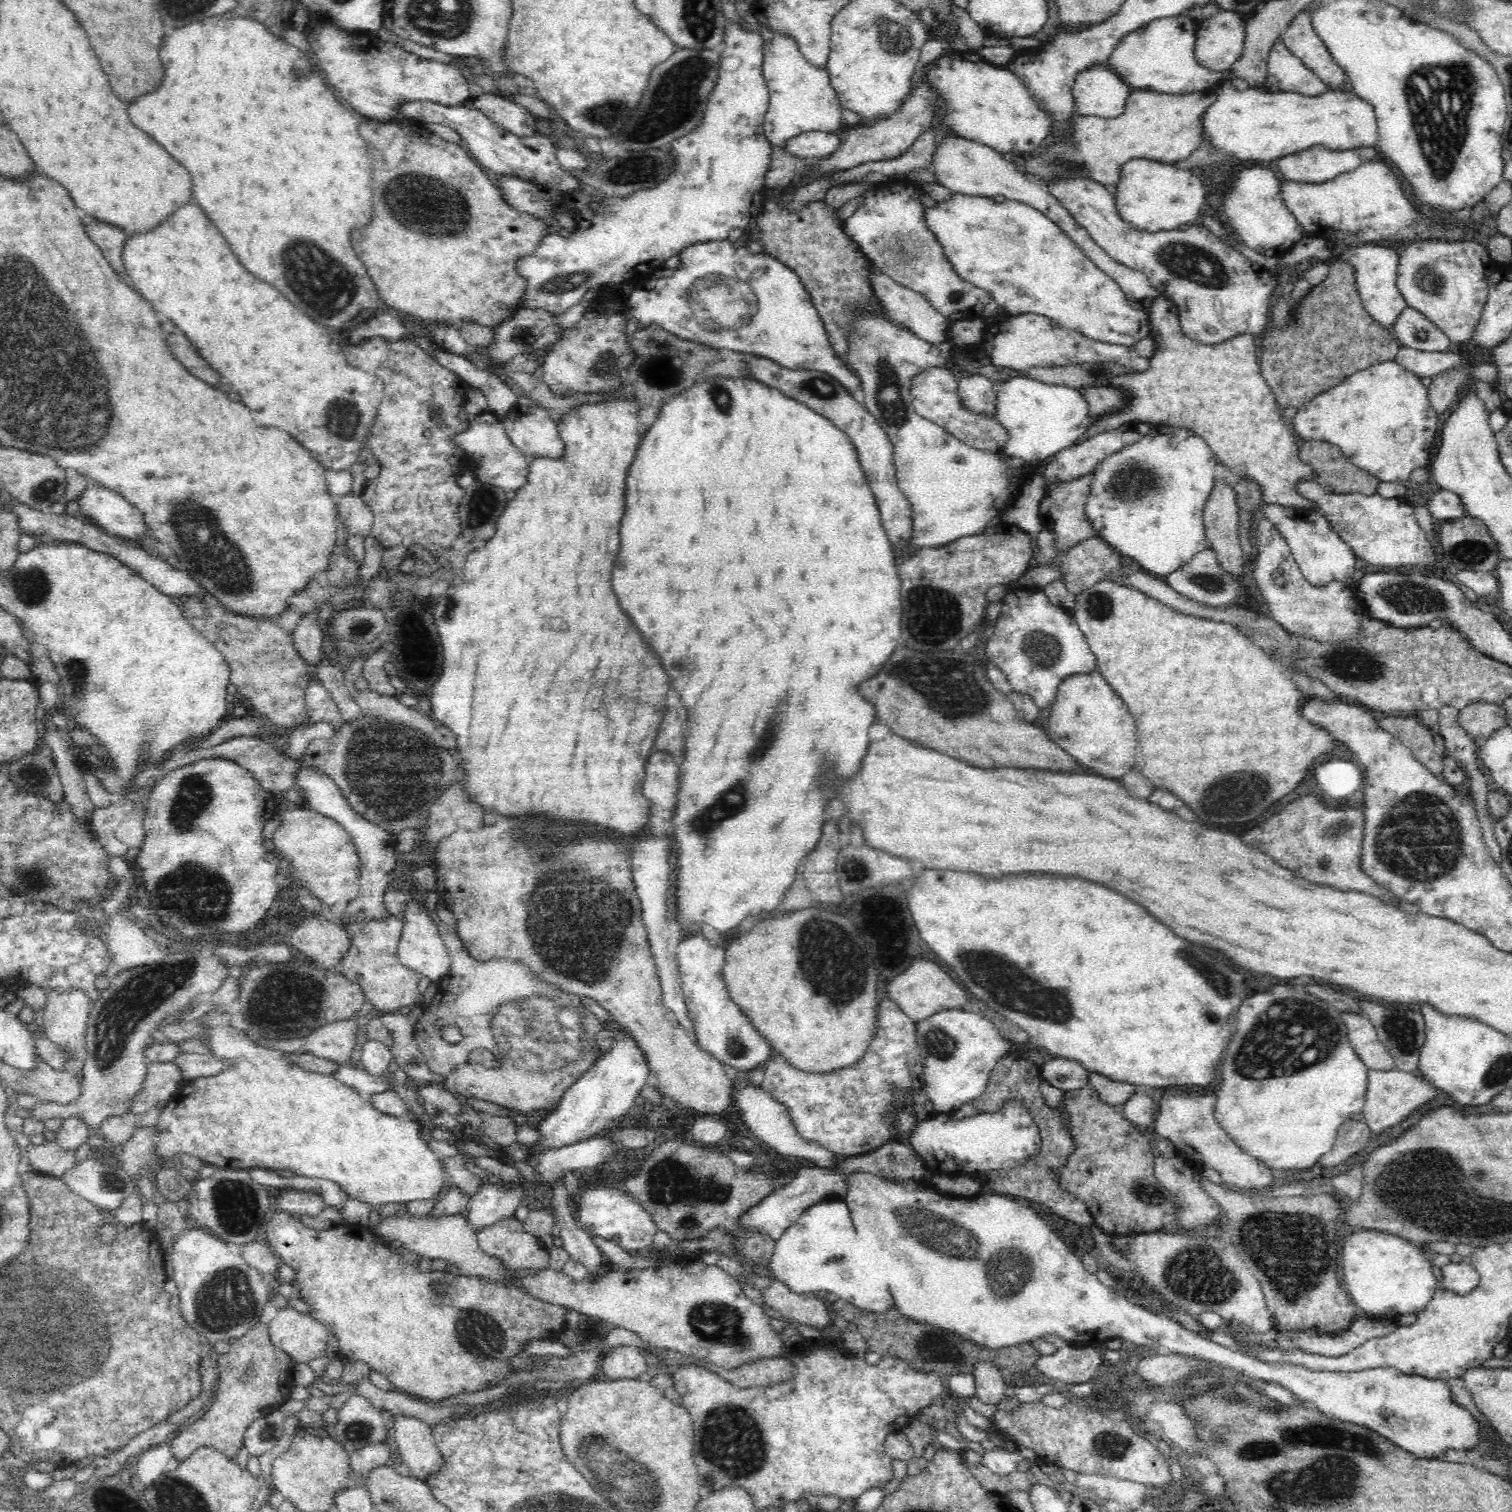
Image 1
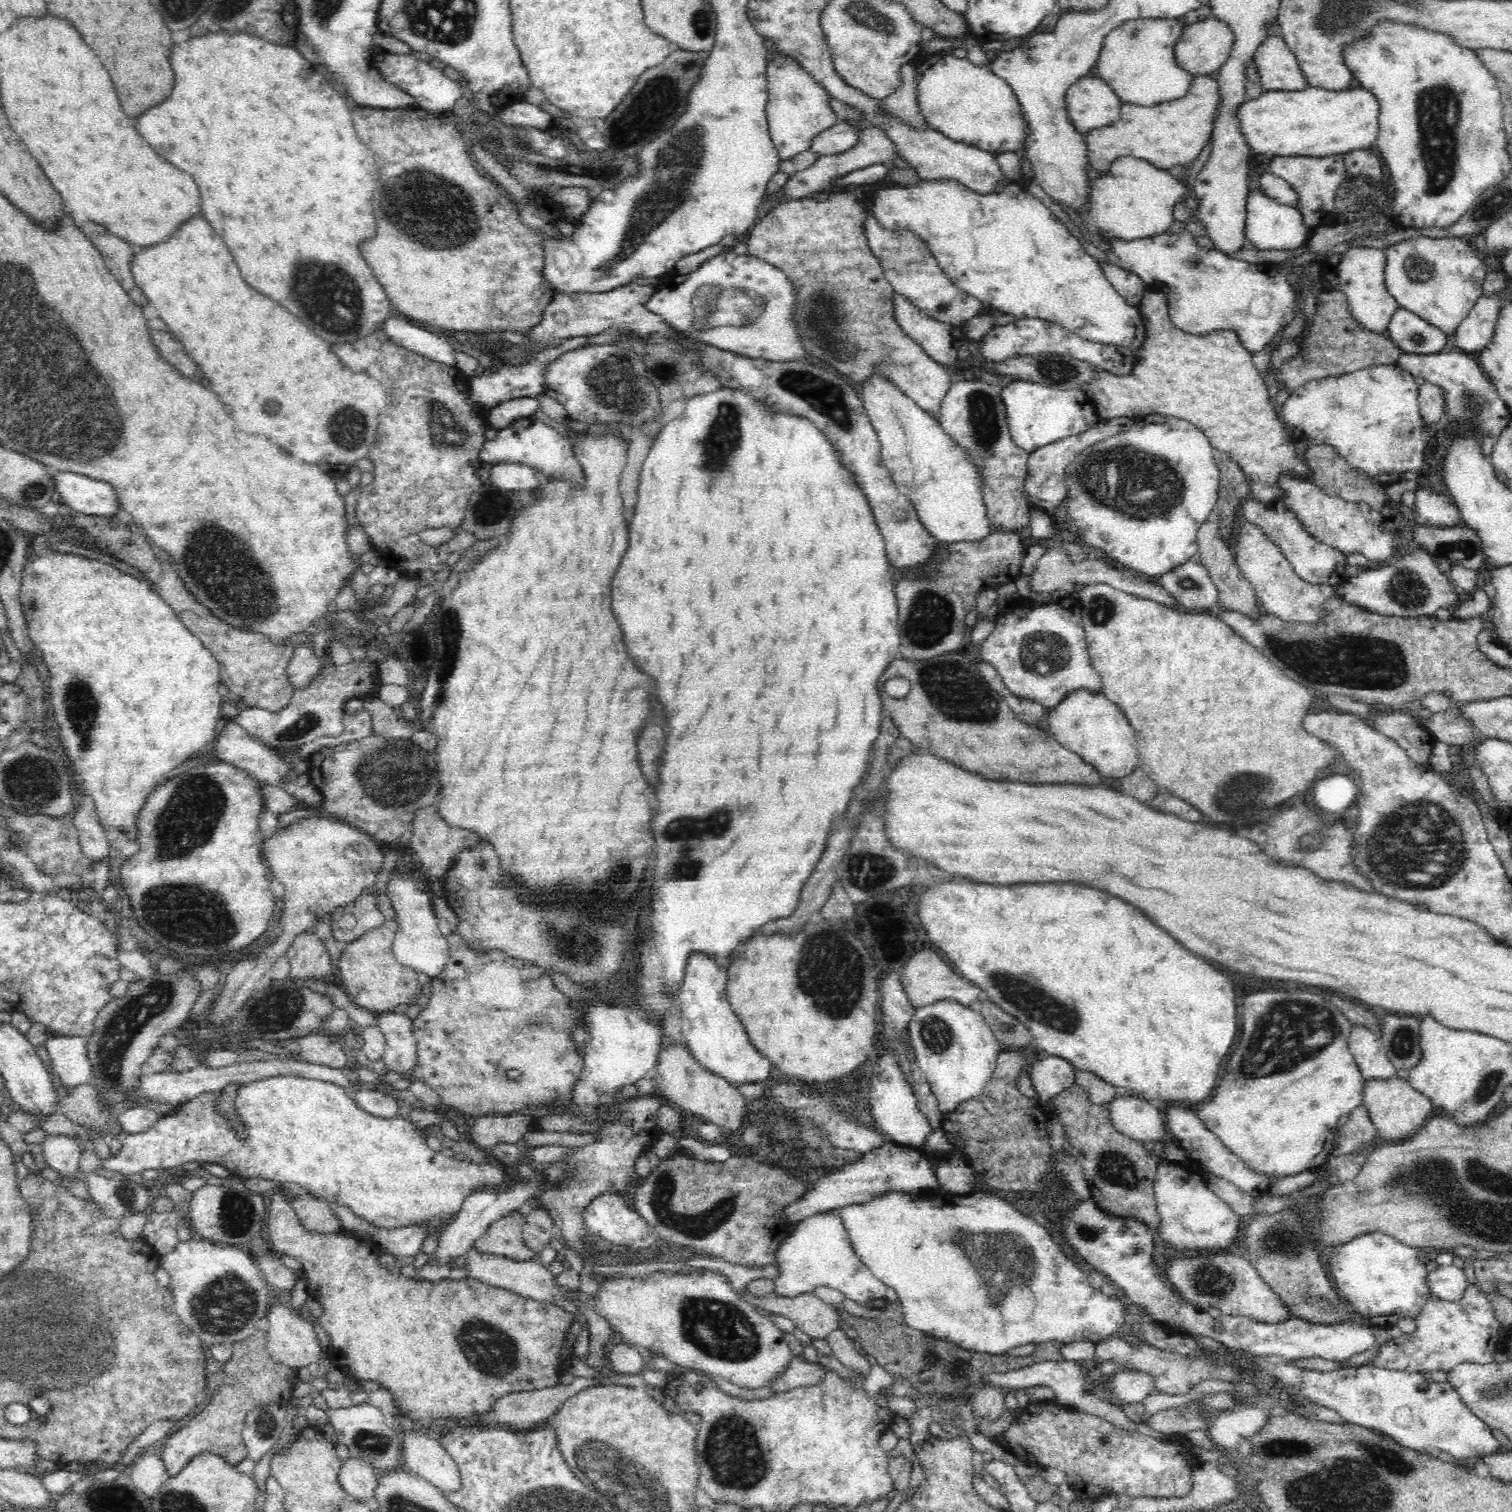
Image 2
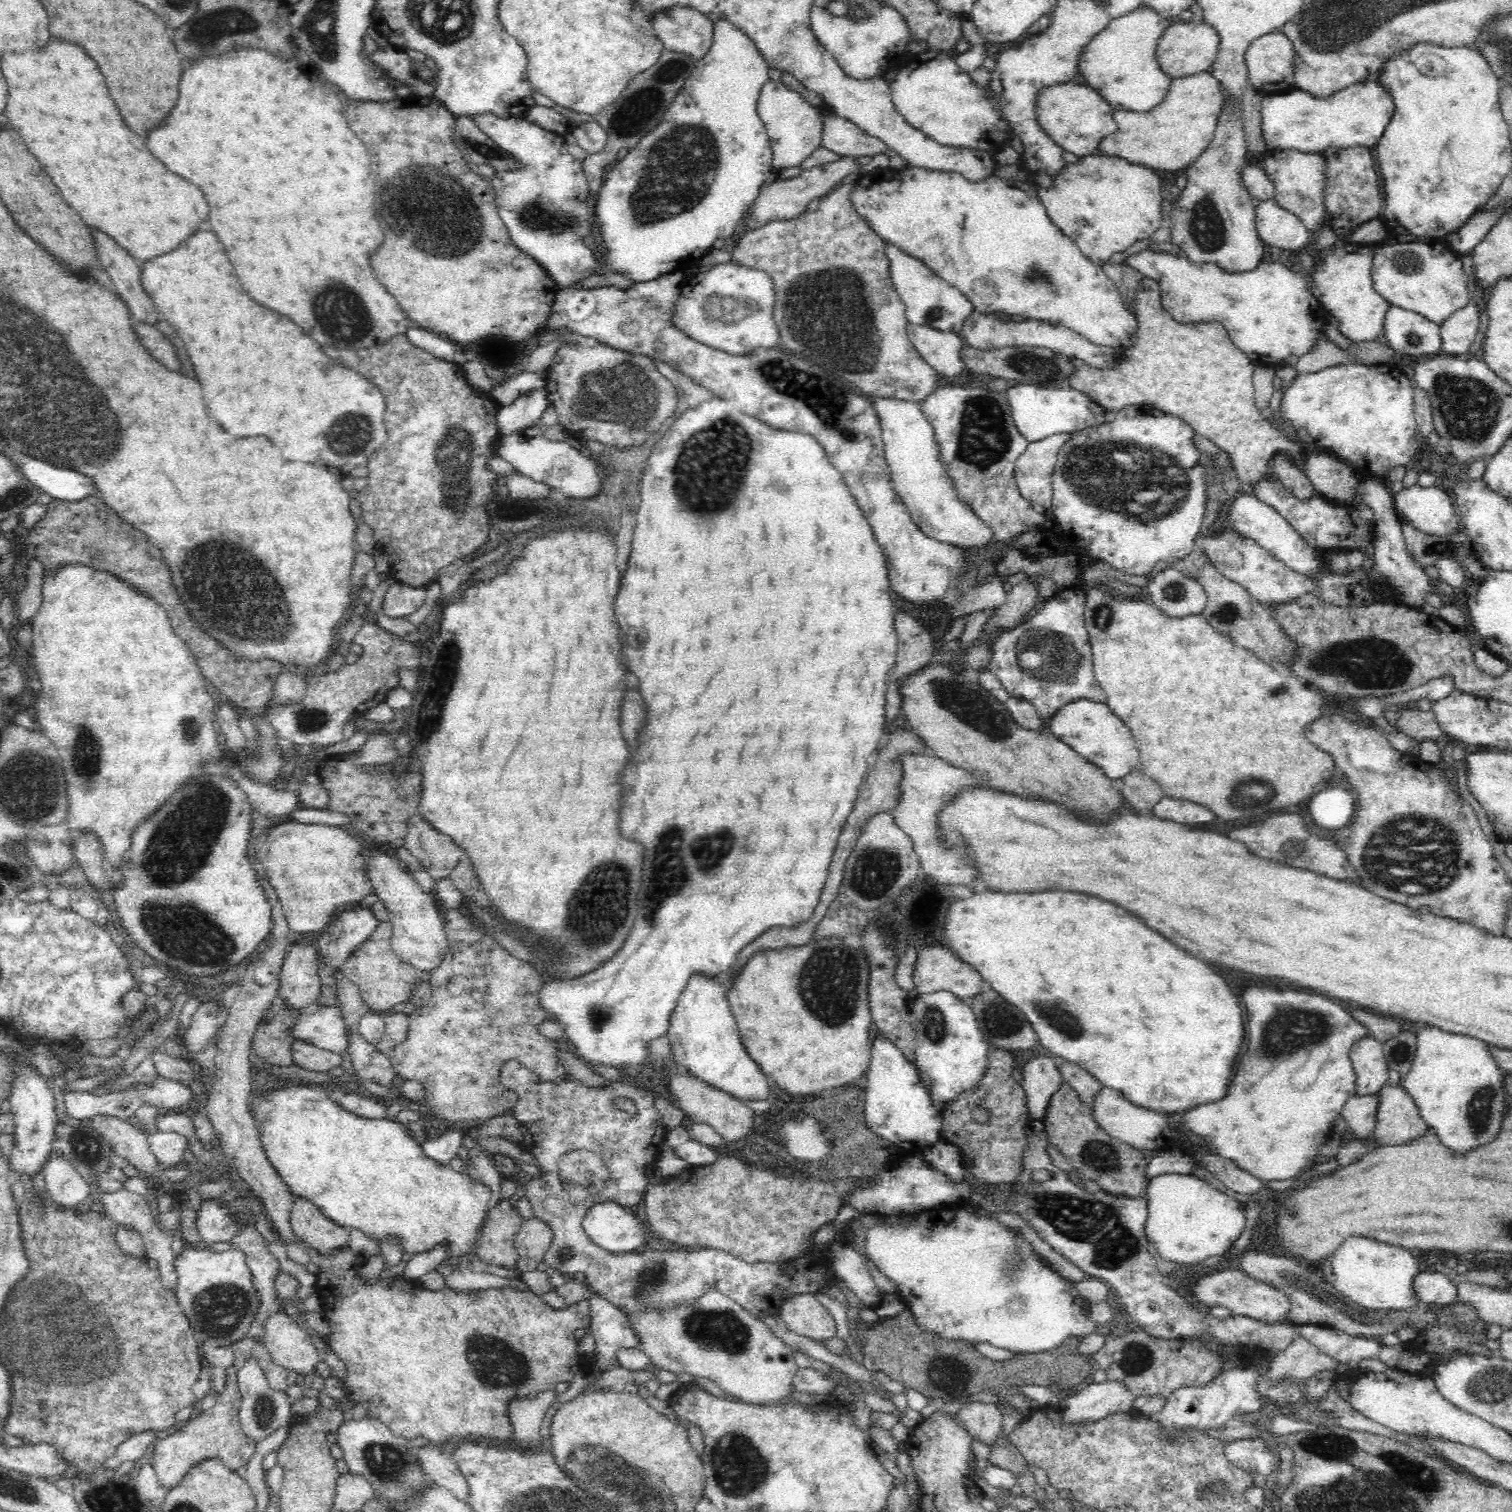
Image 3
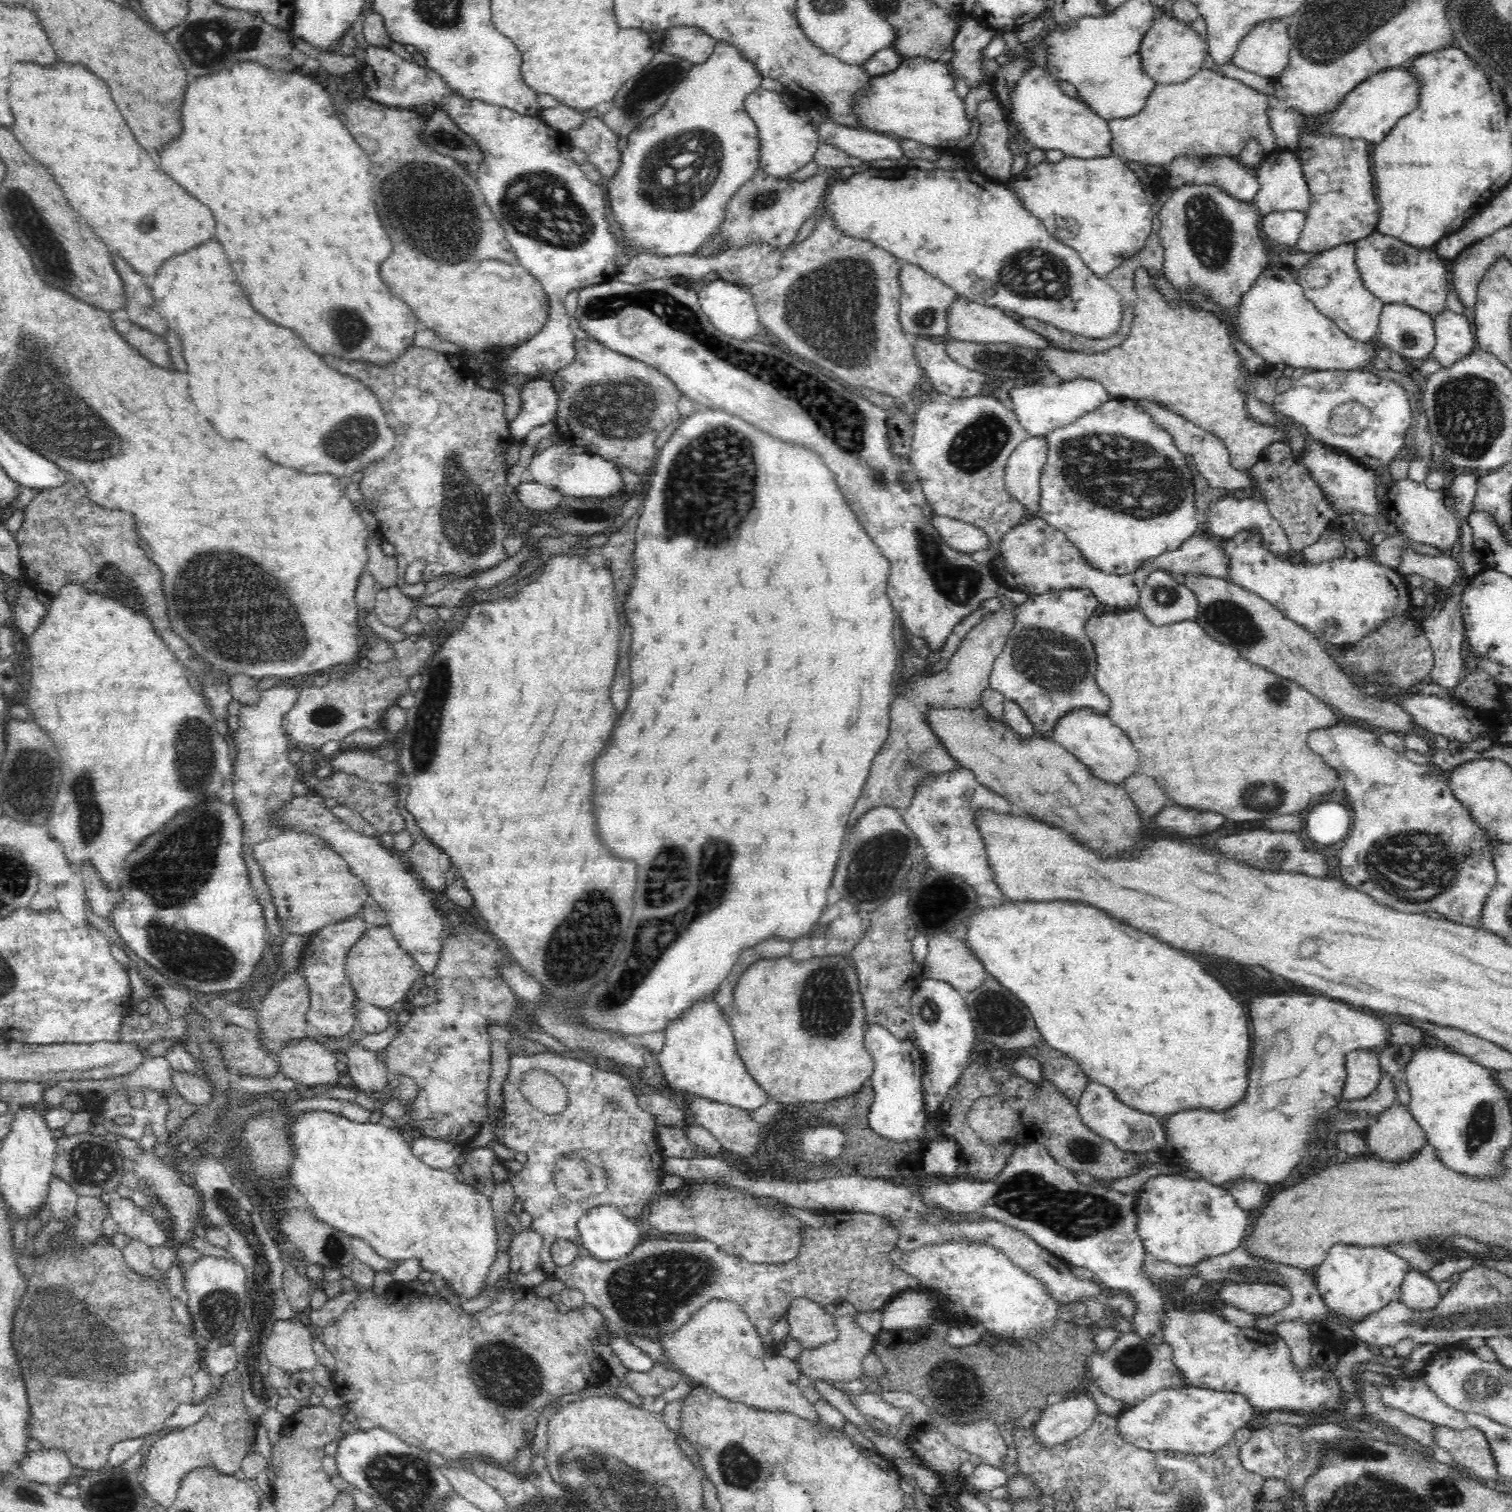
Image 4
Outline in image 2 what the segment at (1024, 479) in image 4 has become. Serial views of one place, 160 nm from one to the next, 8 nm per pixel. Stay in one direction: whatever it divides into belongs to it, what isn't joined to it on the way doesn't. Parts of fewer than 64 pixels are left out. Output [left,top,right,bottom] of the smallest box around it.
[1026,417,1135,512]

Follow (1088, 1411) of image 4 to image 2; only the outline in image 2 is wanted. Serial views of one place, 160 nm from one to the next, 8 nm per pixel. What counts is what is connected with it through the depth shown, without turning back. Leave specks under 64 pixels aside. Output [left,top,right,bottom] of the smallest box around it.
[1107,1369,1154,1406]

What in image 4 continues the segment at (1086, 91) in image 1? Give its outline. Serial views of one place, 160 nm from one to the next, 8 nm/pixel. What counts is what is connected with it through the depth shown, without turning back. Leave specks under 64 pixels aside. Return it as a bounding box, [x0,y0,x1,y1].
[1007,66,1114,159]

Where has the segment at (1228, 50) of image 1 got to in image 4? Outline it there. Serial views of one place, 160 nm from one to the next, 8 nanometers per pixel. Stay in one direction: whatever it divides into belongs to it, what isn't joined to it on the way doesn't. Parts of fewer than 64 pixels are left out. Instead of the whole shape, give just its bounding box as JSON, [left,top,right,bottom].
[1138,17,1207,84]

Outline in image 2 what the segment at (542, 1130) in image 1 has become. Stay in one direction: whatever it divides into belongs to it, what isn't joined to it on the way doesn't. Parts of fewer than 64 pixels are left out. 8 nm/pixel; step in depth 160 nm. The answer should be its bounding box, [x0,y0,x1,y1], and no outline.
[572,387,901,1111]

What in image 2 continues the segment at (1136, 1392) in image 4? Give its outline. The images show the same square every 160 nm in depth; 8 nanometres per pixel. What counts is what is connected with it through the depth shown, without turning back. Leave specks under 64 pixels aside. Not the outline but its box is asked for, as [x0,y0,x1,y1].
[1095,1336,1278,1395]

